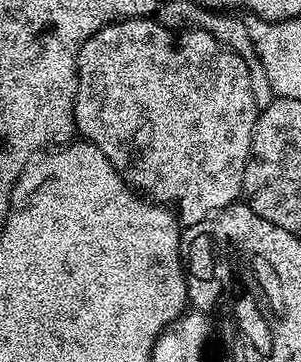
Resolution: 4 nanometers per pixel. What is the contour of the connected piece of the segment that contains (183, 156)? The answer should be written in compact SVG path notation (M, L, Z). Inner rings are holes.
M151 17L120 19L116 23L98 29L98 33L94 33L84 42L76 62L76 76L78 77L78 89L72 110L75 130L79 134L81 131L84 134L81 136L87 142L93 143L98 149L102 149L102 153L106 153L106 157L114 165L117 173L127 181L129 187L161 205L174 209L179 222L184 227L192 227L195 223L206 221L211 215L217 215L222 209L226 209L241 198L246 165L252 158L252 138L258 104L254 101L252 74L248 68L248 61L237 51L223 47L215 35L200 31L196 27L173 29L165 27L164 24L156 22Z

